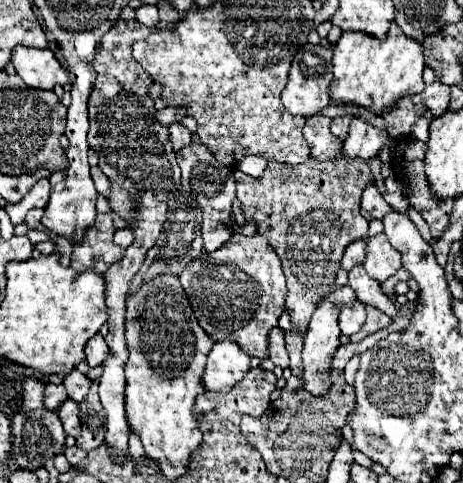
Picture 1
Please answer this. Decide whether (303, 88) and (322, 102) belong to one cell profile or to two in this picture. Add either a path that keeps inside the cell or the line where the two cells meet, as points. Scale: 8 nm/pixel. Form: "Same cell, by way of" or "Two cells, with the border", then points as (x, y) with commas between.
Same cell, by way of (321, 104)

